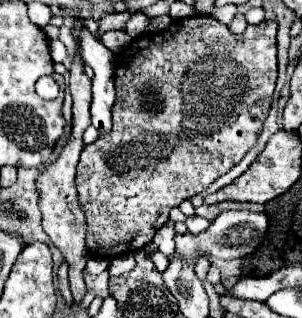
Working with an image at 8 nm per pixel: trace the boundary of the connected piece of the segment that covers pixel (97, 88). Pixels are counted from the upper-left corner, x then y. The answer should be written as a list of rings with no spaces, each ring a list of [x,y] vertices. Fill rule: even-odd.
[[[86,26],[82,28],[82,54],[86,64],[94,70],[92,126],[96,126],[100,134],[106,134],[112,128],[110,108],[114,104],[114,54],[106,50],[104,44],[96,42]]]

